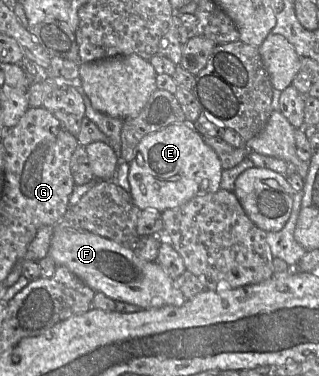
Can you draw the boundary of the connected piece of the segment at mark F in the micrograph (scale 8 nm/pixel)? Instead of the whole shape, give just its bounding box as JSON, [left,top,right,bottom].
[48,229,187,309]

